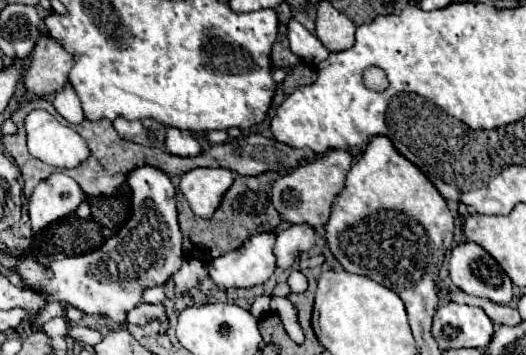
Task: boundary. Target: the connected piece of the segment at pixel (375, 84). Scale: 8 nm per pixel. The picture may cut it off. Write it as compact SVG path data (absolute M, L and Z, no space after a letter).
M372 66L372 68L368 68L368 72L366 72L366 82L364 82L364 84L366 84L370 90L380 92L380 90L386 90L386 88L388 88L388 78L386 78L386 74L384 74L382 68Z

